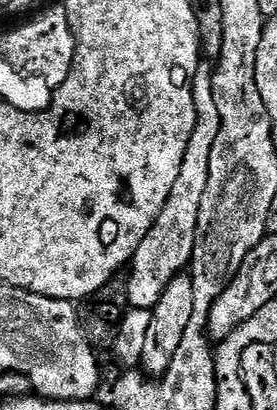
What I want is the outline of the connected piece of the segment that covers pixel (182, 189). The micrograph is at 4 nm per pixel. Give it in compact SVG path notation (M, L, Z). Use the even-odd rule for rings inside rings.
M201 66L193 78L193 102L195 113L199 117L189 138L185 158L181 162L181 174L177 174L177 182L173 182L173 190L161 214L155 219L155 225L135 251L135 258L129 265L131 281L126 281L125 287L127 302L132 308L154 308L161 294L165 294L176 276L191 263L197 234L197 214L201 214L201 198L205 198L205 186L209 186L209 158L213 154L213 142L217 142L217 134L221 130L221 114L217 114L217 102L213 102L212 75L210 67Z

